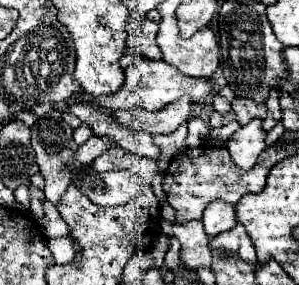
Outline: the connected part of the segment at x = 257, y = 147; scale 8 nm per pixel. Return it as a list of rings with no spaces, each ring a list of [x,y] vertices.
[[[254,118],[250,124],[232,134],[232,138],[226,142],[226,148],[242,170],[250,170],[266,148],[266,136],[268,132],[262,128],[262,120]]]

